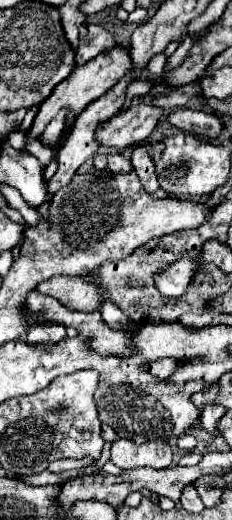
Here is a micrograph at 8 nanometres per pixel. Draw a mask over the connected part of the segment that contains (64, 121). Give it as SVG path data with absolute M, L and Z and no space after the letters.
M62 108L62 110L52 118L52 122L48 122L48 126L44 128L44 132L40 134L40 142L42 142L46 148L58 148L58 146L60 146L62 134L66 132L66 126L68 126L68 114L70 114L70 110L68 110L68 108Z

